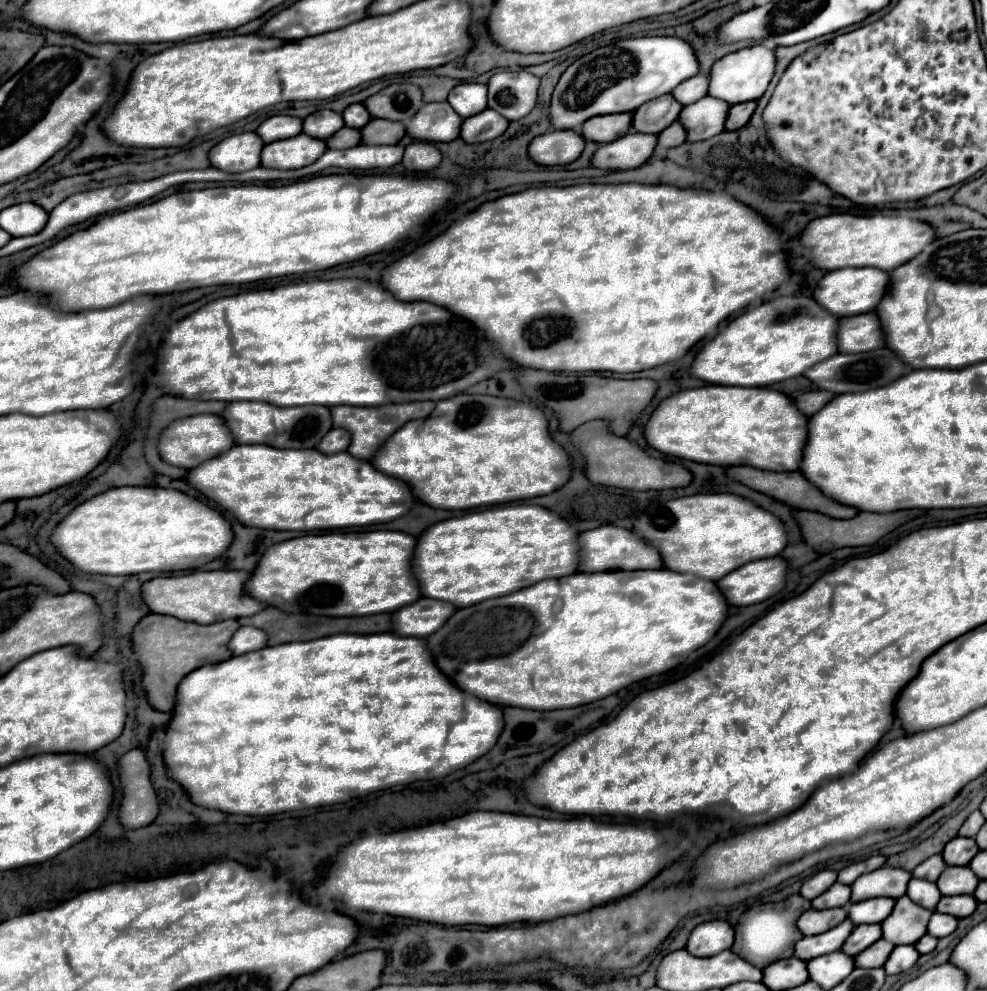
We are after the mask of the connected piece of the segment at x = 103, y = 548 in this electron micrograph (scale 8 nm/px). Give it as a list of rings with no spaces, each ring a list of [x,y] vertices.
[[[125,486],[97,494],[73,508],[51,532],[49,542],[85,574],[131,576],[141,572],[195,570],[219,558],[231,544],[229,522],[211,506],[179,490]]]

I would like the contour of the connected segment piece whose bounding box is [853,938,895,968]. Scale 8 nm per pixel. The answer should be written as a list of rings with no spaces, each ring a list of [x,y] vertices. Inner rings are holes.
[[[881,938],[881,940],[877,940],[877,944],[871,944],[865,952],[861,952],[853,958],[855,966],[857,968],[881,968],[893,948],[895,948],[893,944],[889,944],[887,940]]]

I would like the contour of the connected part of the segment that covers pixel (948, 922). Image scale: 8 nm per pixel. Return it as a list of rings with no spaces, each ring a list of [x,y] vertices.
[[[933,912],[929,926],[927,926],[927,934],[935,936],[935,938],[943,938],[943,936],[949,936],[955,928],[957,928],[957,918],[953,918],[949,914]]]

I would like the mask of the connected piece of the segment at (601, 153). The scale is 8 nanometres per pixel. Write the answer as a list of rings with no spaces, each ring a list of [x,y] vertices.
[[[625,134],[615,142],[603,144],[591,158],[591,166],[599,170],[631,170],[645,164],[657,144],[657,136],[651,134]]]

